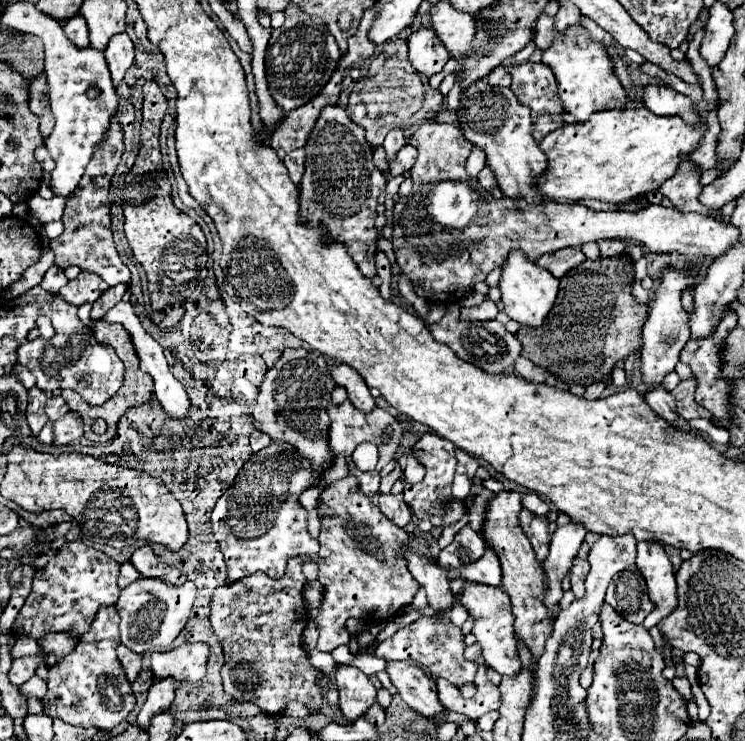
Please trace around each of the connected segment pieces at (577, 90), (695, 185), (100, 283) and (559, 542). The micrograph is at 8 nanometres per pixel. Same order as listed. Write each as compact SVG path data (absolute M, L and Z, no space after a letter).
M575 23L565 33L555 29L553 43L543 51L541 61L551 67L559 81L559 97L567 113L575 115L579 121L585 121L589 113L605 111L605 109L623 109L627 105L627 93L615 75L613 61L605 47L591 39L589 31Z
M683 157L677 173L675 173L669 181L665 181L665 183L661 185L661 193L663 193L665 197L669 197L669 199L673 201L673 205L675 205L677 209L681 209L683 213L695 211L695 213L705 213L705 215L715 215L715 217L719 217L715 209L705 209L705 207L699 203L697 197L699 197L699 193L701 193L701 189L703 189L703 187L699 185L699 177L701 177L701 173L689 163L687 157Z
M81 273L77 279L73 279L73 281L69 281L67 285L65 285L65 289L61 289L61 297L65 299L65 301L69 301L71 305L83 305L83 303L93 303L93 301L97 301L105 291L107 291L107 283L101 279L101 277L97 277L97 275L93 275L93 273Z
M567 523L563 527L557 527L551 539L549 547L549 557L543 563L545 573L547 573L547 595L545 595L545 607L551 613L559 613L559 601L563 595L561 589L561 579L567 575L571 561L575 559L587 531L581 525Z

